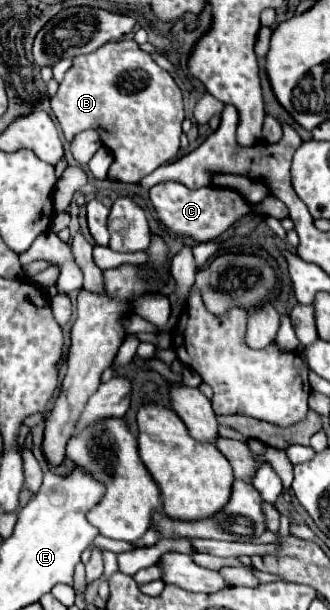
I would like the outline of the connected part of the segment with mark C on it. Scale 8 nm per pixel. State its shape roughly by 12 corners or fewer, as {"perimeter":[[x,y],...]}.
{"perimeter":[[167,181],[149,197],[161,223],[195,241],[251,211],[237,191]]}

